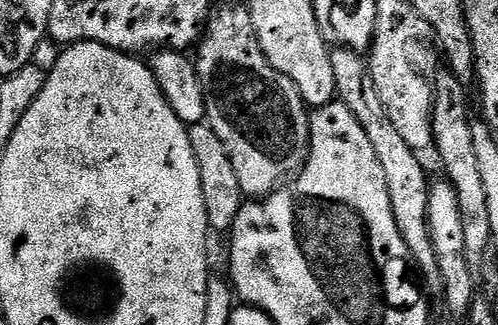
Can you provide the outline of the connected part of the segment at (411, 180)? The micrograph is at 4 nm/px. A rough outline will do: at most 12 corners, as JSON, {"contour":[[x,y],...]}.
{"contour":[[358,51],[331,53],[337,98],[379,156],[395,224],[424,285],[441,273],[431,180],[399,136]]}

